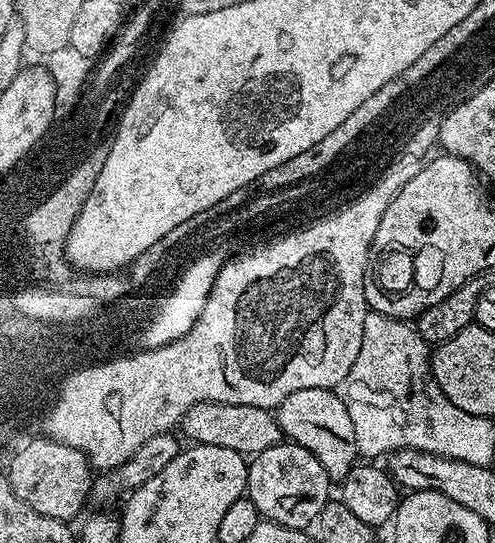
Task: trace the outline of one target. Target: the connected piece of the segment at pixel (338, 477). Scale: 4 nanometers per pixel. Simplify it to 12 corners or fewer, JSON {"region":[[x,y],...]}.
{"region":[[310,388],[274,409],[290,443],[316,456],[331,482],[360,459],[338,391]]}

